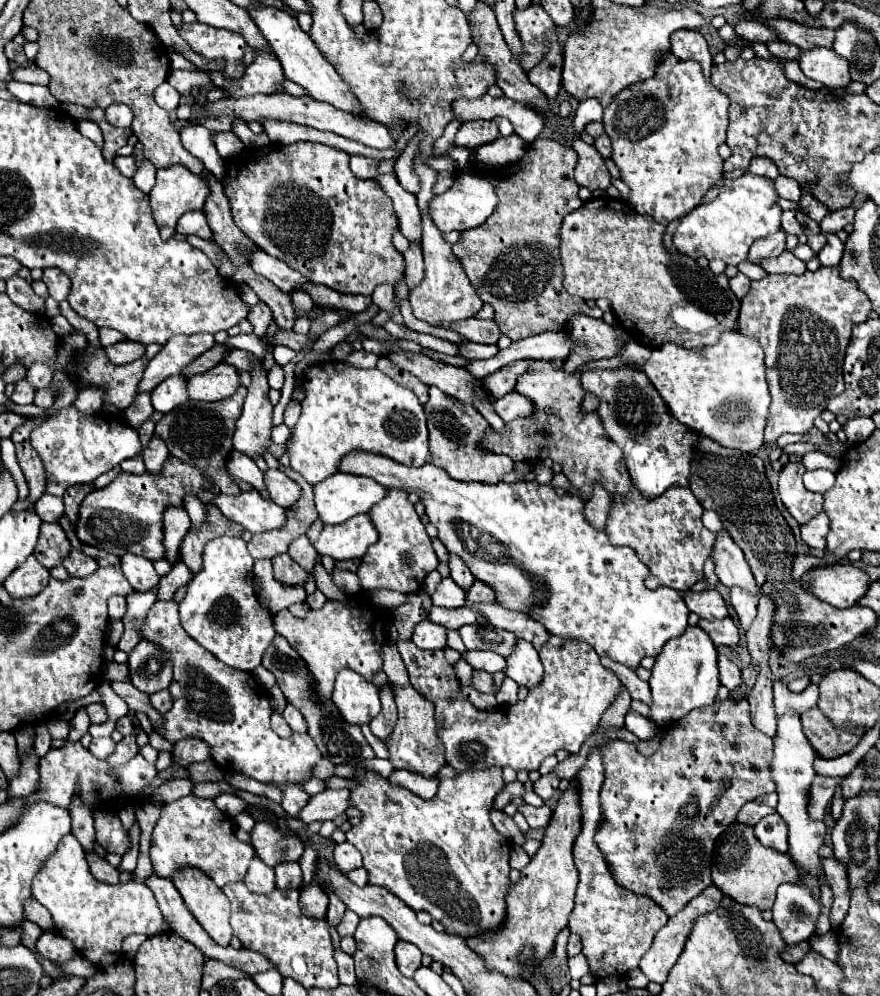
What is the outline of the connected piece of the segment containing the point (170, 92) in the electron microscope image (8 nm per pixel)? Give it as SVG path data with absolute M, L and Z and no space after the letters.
M163 83L155 89L155 101L167 111L175 111L179 107L179 99L181 99L181 95L169 83Z

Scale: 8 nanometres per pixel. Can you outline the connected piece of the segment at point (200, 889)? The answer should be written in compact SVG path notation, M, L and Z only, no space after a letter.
M197 869L179 873L173 883L177 885L177 891L181 893L187 909L209 933L209 937L217 945L227 947L233 937L233 929L229 925L231 903L227 895L211 879L207 879L205 873L199 873Z

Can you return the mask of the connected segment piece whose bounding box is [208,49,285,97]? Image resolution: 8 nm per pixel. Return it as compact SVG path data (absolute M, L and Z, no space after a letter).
M253 49L253 63L247 67L243 81L223 81L223 74L219 71L209 71L208 74L214 85L227 89L231 97L251 97L251 95L271 95L271 93L285 93L281 83L285 81L283 67L275 53L269 49Z

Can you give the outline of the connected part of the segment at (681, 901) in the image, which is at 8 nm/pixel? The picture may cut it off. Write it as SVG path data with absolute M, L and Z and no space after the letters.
M727 697L723 703L715 703L711 707L701 707L701 709L693 709L691 713L687 713L683 719L675 721L669 729L665 729L663 739L659 749L645 757L639 753L639 749L633 743L627 741L609 741L607 749L603 749L603 765L605 765L605 783L601 787L601 811L603 811L603 821L597 829L595 841L609 865L609 871L613 873L615 881L627 889L631 889L633 893L639 895L647 895L651 897L655 903L659 903L667 915L675 915L677 911L681 911L695 895L699 895L703 889L707 889L709 885L713 885L711 879L711 855L713 855L713 847L715 847L715 839L719 837L721 829L727 829L737 813L741 811L741 807L747 801L753 801L755 797L767 795L771 791L775 791L775 783L771 781L769 775L769 763L771 763L771 749L773 749L773 739L759 733L759 729L753 727L751 717L749 717L749 701L741 699L741 701L733 701L731 697Z

